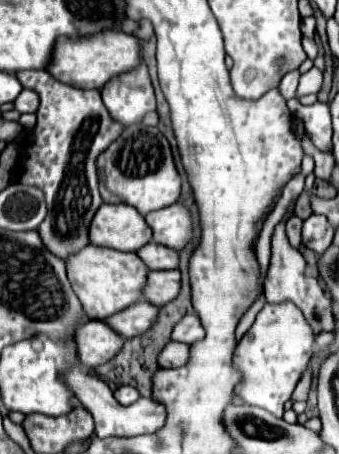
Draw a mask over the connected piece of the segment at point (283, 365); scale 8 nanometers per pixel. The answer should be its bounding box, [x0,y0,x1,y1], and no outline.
[234,302,314,418]

